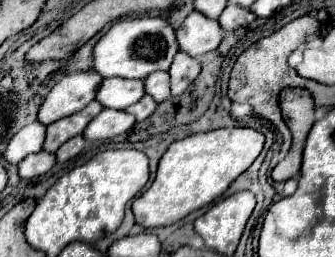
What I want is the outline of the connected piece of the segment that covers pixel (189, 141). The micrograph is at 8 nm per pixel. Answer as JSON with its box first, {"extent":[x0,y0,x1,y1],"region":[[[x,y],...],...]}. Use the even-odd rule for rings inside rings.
{"extent":[131,127,265,227],"region":[[[245,127],[195,133],[171,143],[159,159],[155,181],[131,205],[135,221],[141,227],[167,227],[213,203],[257,159],[263,143],[265,135],[261,131]]]}

